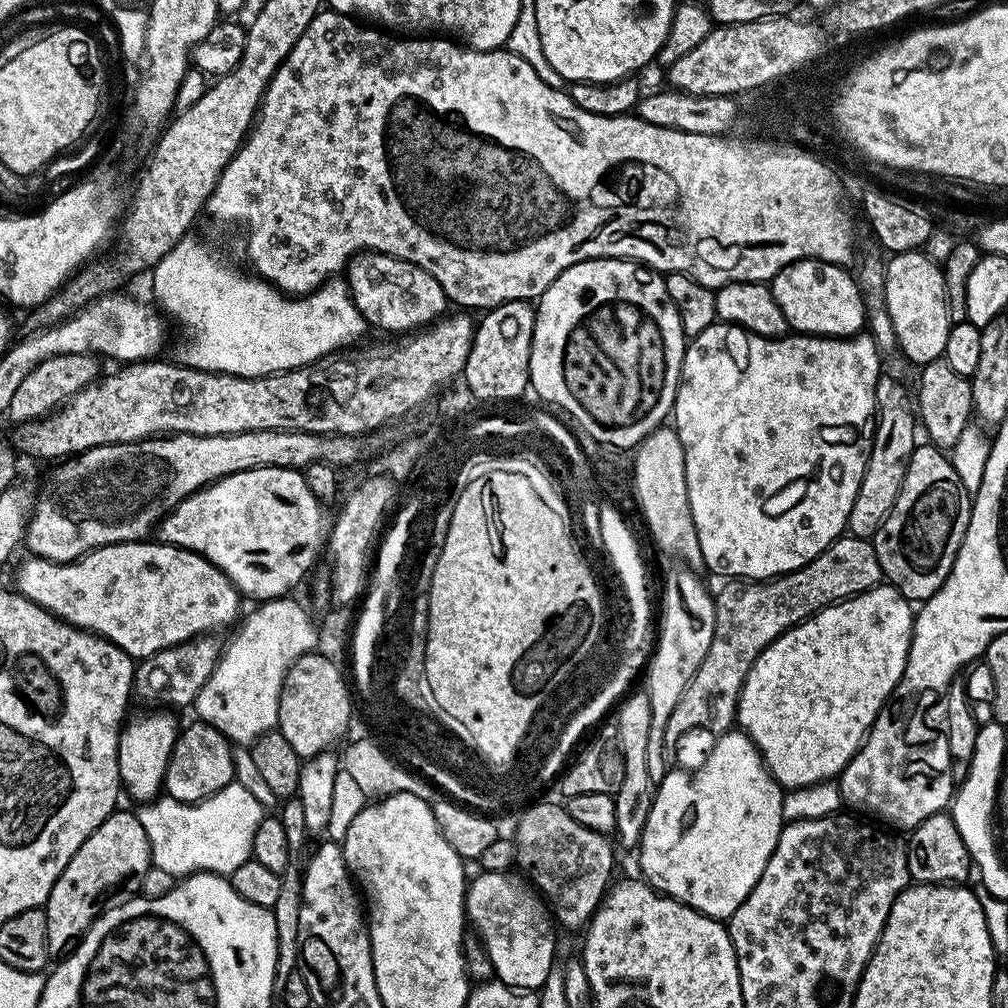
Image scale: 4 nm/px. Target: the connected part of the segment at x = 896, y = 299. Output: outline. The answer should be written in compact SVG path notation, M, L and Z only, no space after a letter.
M923 251L898 252L887 261L884 277L884 297L886 298L886 310L890 314L890 322L894 322L894 334L899 351L904 351L908 360L913 360L916 366L923 366L943 357L946 350L946 338L950 321L948 319L948 307L944 301L946 286L944 285L944 269L935 264Z

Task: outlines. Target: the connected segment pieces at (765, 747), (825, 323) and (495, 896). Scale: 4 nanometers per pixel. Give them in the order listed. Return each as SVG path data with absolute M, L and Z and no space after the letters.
M887 582L823 608L779 636L754 662L740 691L735 723L760 751L781 788L805 788L839 777L864 743L874 718L896 688L912 641L913 605Z
M796 260L771 280L770 287L774 294L774 302L782 306L782 314L786 314L786 322L793 333L847 338L857 335L865 327L864 298L860 294L860 287L856 284L855 275L848 271L847 267L827 264L825 260Z
M511 871L486 872L480 876L471 877L464 893L464 911L469 925L474 927L475 935L484 943L486 954L490 954L492 971L495 979L501 980L506 986L517 990L539 990L543 988L546 978L554 971L552 964L556 960L556 932L557 925L554 917L539 892L535 891L523 875L511 876Z

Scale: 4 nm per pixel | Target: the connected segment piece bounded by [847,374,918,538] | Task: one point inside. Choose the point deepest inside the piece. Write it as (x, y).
(893, 443)

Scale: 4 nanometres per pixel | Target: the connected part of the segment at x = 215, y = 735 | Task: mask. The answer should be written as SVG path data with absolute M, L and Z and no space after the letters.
M195 722L188 729L181 731L174 742L174 750L170 754L170 762L166 766L163 791L170 799L178 802L195 804L208 796L218 794L223 787L235 781L234 758L231 740L228 740L214 726L203 722Z

